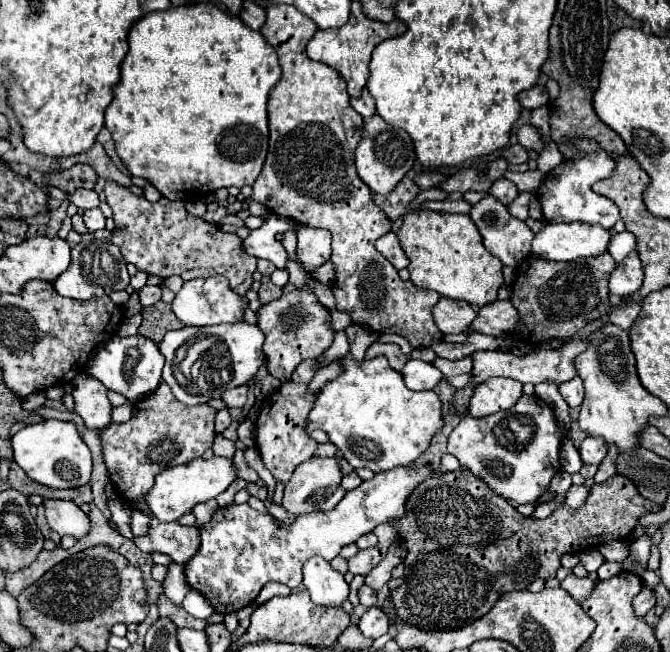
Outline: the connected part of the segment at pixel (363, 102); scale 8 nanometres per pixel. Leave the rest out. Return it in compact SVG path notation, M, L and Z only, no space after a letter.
M367 88L363 90L361 98L351 98L351 106L353 106L361 116L365 116L365 118L371 118L371 116L375 114L375 102L373 102L373 98L371 98L371 94L369 94Z

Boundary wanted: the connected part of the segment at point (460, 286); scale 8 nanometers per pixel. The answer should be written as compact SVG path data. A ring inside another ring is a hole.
M413 210L405 214L403 226L397 234L405 254L411 260L411 282L417 288L435 290L441 296L465 300L477 308L497 300L503 284L503 264L485 250L481 234L467 214Z

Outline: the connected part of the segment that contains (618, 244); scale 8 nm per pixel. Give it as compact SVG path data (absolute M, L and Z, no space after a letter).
M627 230L621 234L615 234L609 242L609 254L613 256L613 260L617 264L621 264L635 250L637 250L637 238L633 234L629 234Z

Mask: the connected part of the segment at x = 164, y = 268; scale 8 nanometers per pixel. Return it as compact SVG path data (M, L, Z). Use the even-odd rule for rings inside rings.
M107 180L105 184L107 204L113 210L115 230L111 242L121 248L121 254L127 262L135 264L147 274L167 278L173 274L181 274L191 268L209 268L217 274L225 274L237 290L237 294L245 296L253 284L253 272L257 268L257 258L249 256L243 250L243 240L233 232L221 232L217 224L211 224L203 218L197 218L185 210L183 200L167 200L161 198L157 202L149 202L143 196L135 196L129 188Z

